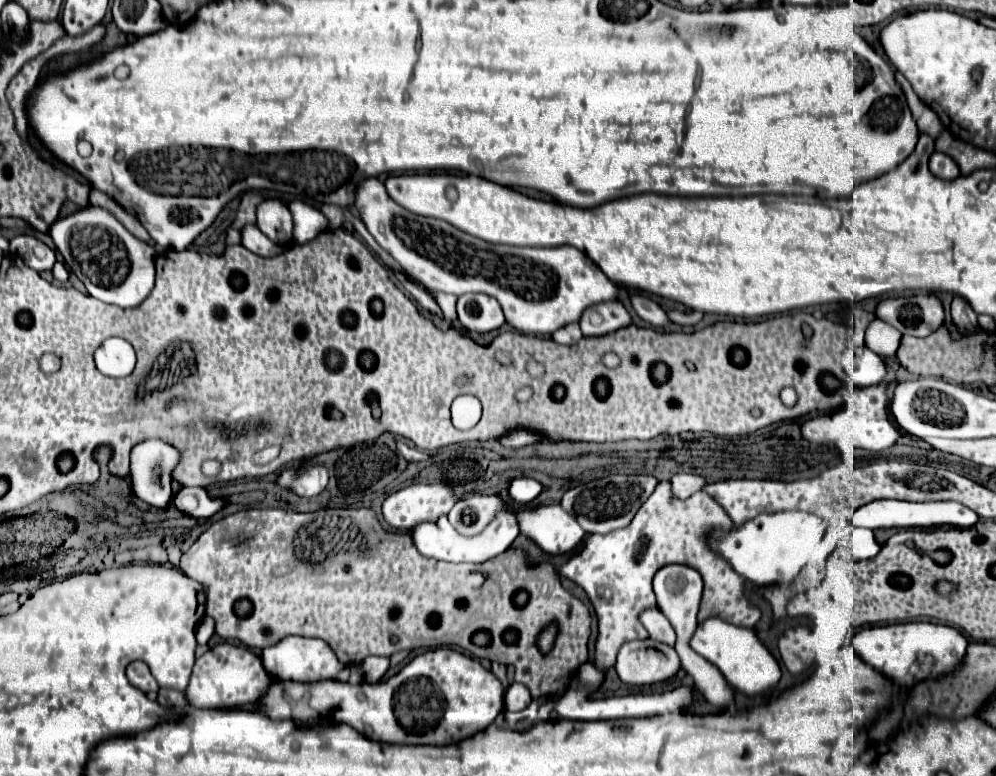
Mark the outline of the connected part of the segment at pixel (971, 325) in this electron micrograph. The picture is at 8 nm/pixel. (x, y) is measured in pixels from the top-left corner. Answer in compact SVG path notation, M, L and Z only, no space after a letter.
M954 297L952 301L952 321L958 327L958 331L962 335L972 335L974 331L978 331L978 315L974 313L974 309L960 297Z

